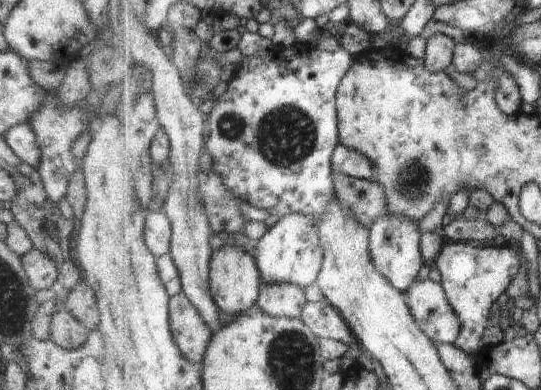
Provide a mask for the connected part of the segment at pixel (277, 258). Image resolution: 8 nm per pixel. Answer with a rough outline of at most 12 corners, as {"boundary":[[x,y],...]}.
{"boundary":[[287,214],[255,243],[263,284],[318,282],[318,220]]}

